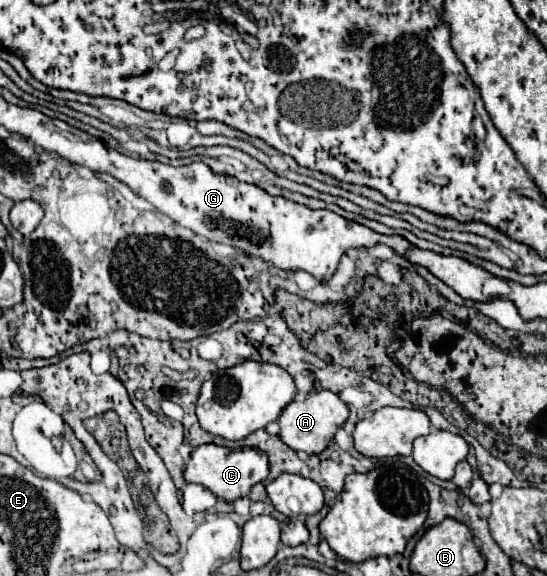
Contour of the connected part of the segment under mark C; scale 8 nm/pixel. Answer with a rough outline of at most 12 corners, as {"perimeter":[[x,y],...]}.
{"perimeter":[[199,445],[185,481],[235,501],[269,475],[255,449]]}

